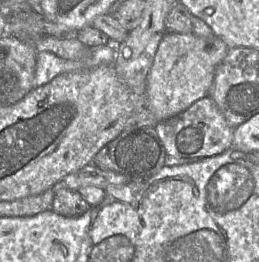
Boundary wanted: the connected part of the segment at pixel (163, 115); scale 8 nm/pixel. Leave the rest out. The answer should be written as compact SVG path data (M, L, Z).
M166 32L158 45L153 65L147 76L146 108L149 108L158 122L161 122L180 114L195 101L208 96L214 81L215 70L229 49L228 45L216 36L202 38L192 32L186 34Z

